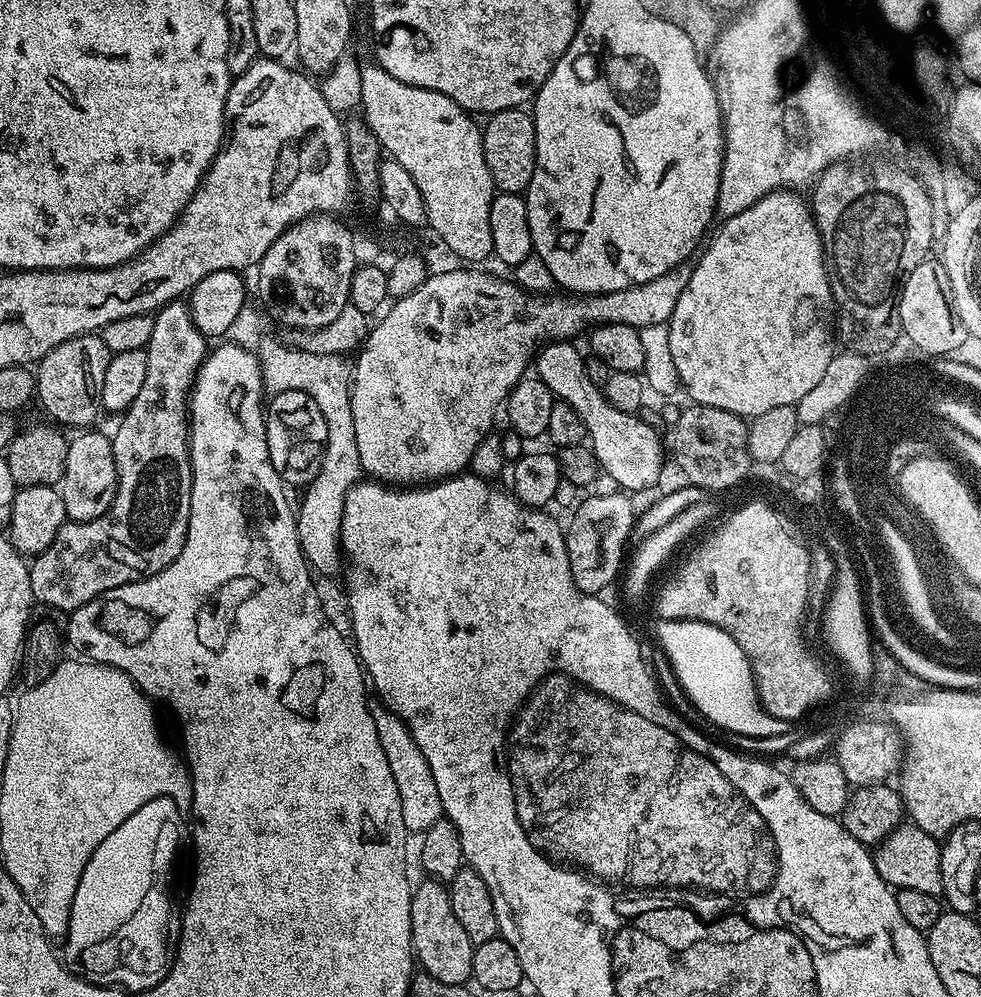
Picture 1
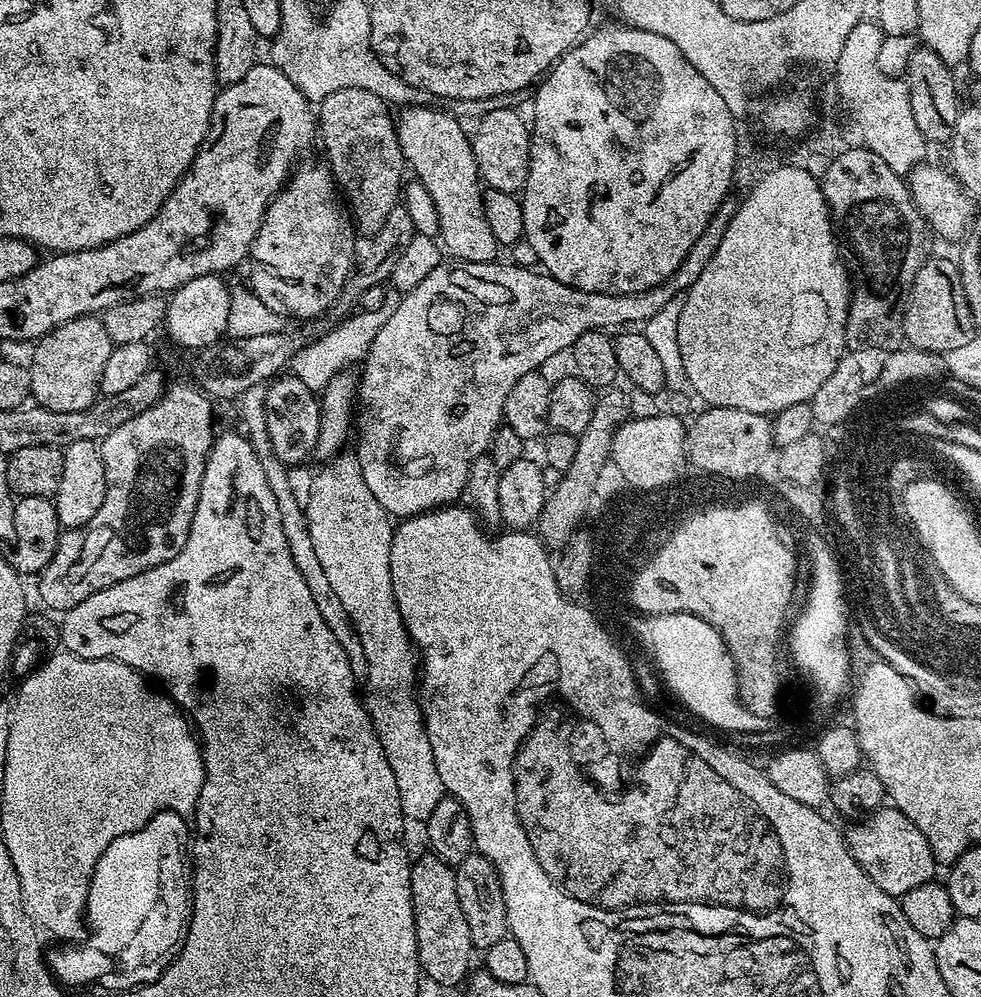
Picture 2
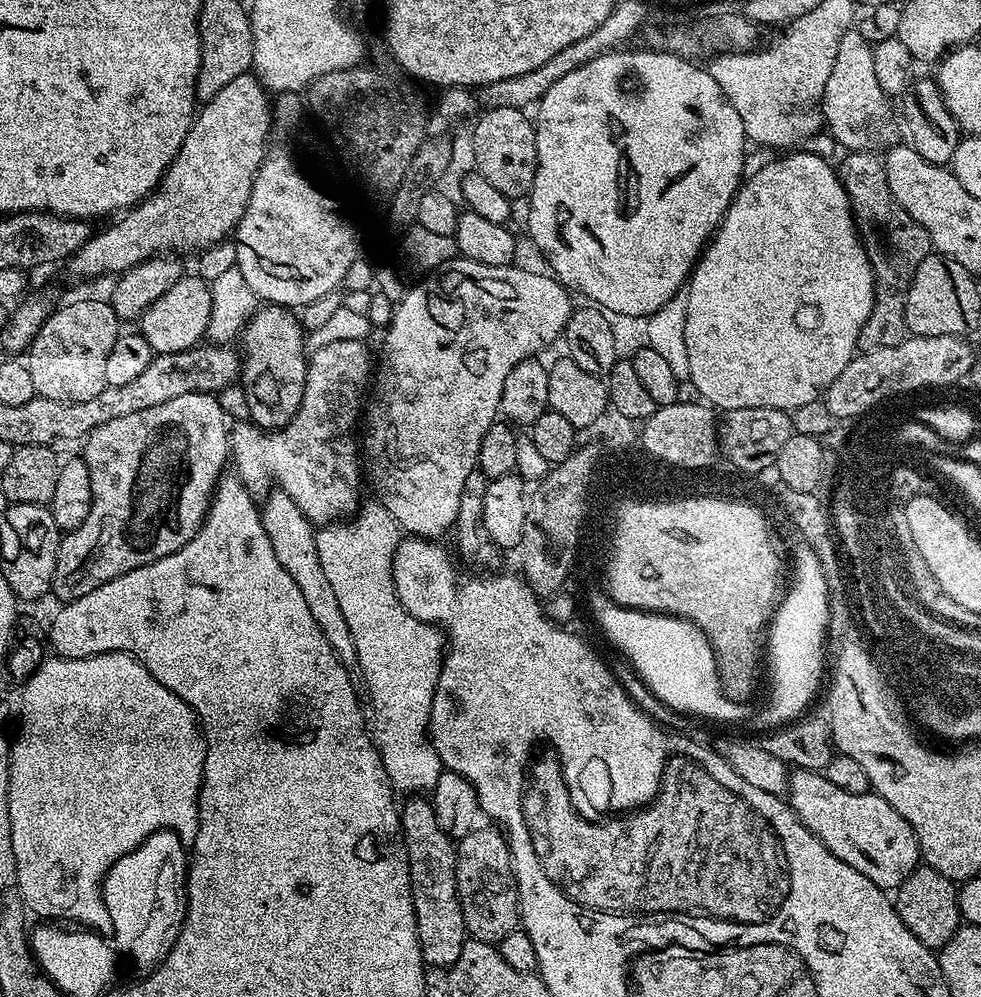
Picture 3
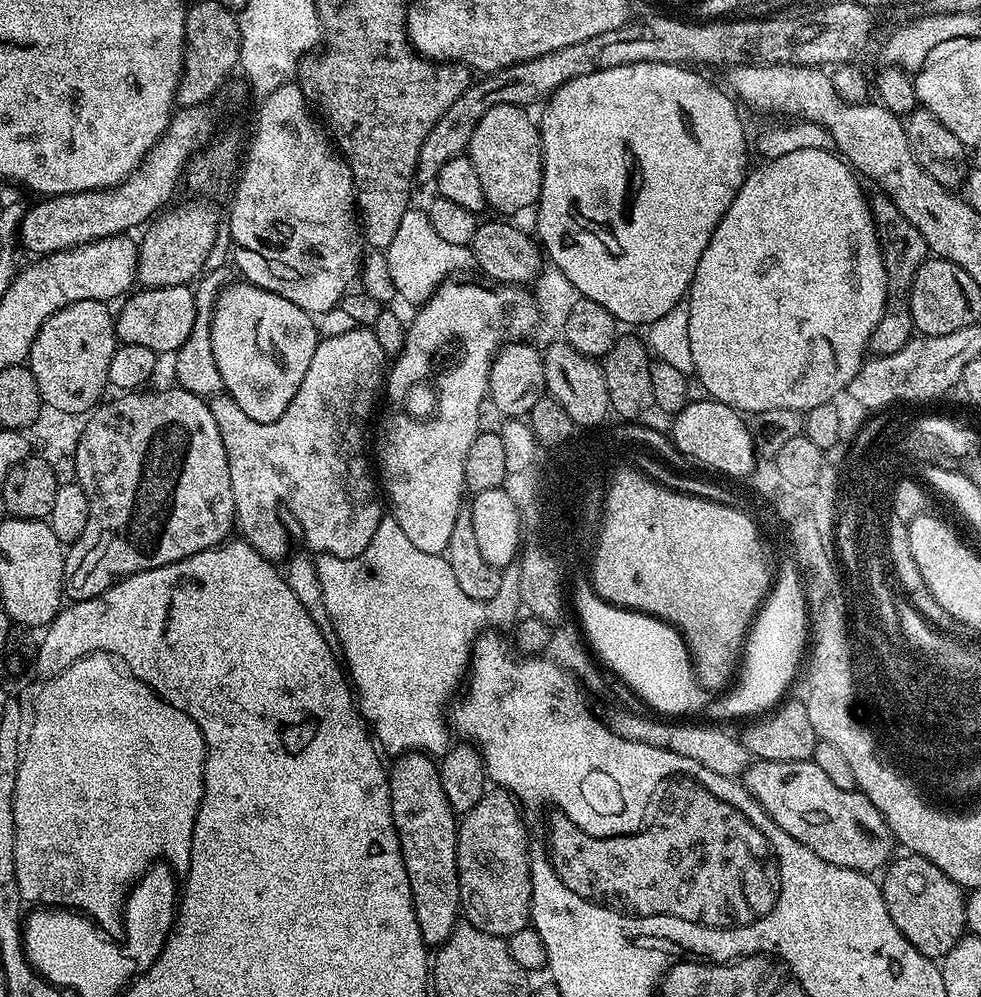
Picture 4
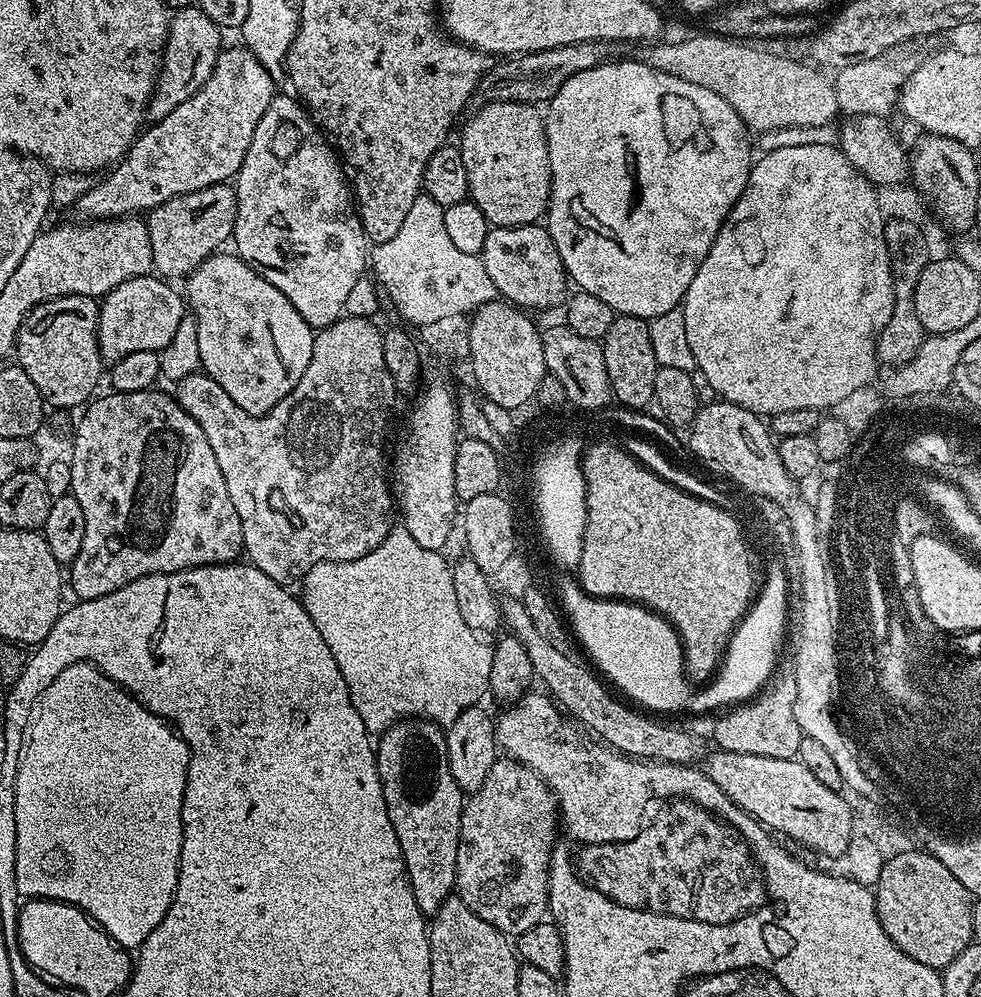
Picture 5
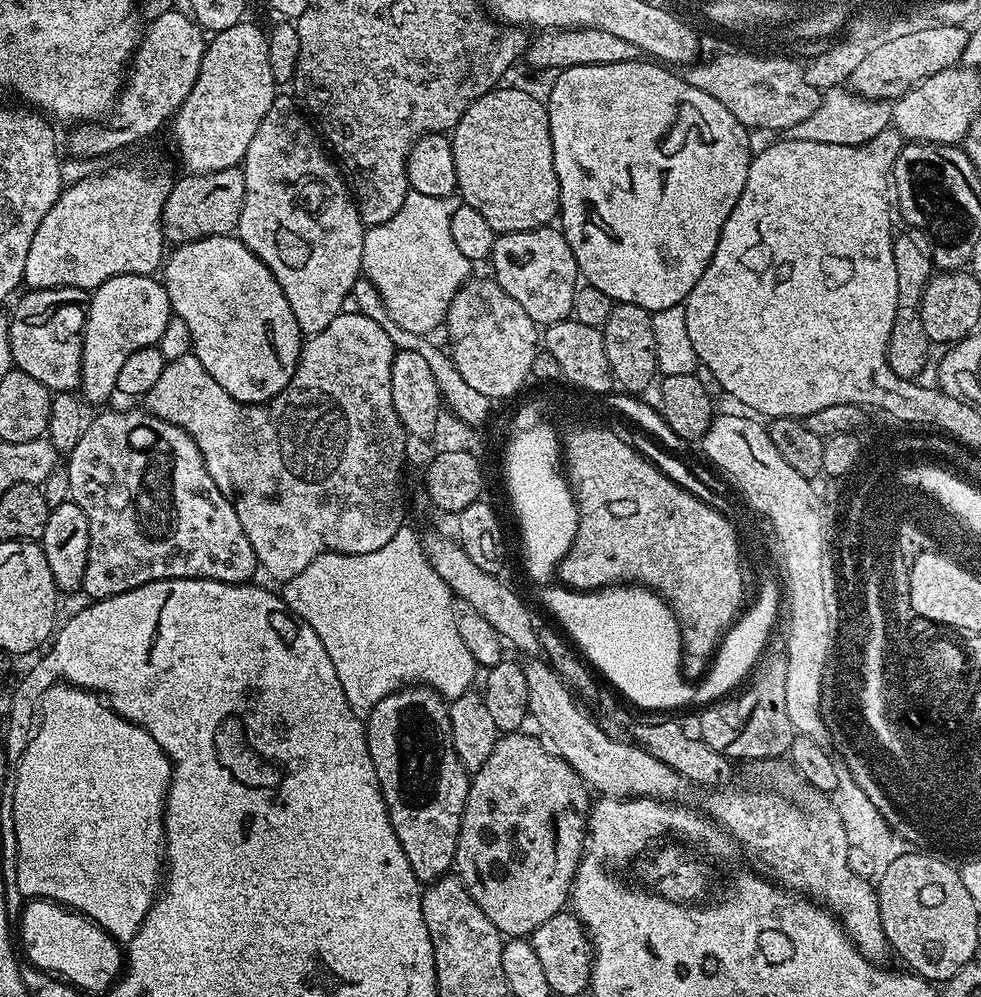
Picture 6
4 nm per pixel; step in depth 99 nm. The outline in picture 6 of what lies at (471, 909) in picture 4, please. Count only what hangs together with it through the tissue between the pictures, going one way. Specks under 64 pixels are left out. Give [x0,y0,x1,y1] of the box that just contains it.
[455,730,590,938]

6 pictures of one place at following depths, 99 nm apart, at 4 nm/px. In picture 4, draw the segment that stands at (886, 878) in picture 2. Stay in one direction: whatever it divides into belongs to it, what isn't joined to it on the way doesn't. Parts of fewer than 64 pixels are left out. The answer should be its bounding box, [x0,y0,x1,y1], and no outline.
[742,759,893,874]

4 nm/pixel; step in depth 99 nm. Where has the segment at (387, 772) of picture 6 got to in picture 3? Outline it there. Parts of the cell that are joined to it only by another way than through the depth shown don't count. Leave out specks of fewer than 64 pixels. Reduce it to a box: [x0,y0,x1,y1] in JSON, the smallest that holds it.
[400,794,466,970]

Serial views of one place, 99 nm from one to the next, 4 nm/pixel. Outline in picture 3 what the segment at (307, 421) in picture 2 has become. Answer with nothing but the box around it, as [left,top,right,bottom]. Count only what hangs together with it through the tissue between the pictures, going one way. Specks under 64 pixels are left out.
[239,304,310,430]

